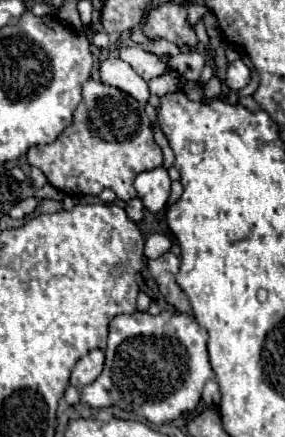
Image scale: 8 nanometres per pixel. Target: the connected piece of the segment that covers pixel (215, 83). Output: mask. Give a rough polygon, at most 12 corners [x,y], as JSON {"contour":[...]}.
{"contour":[[211,77],[203,87],[203,101],[211,103],[221,93],[221,83]]}

